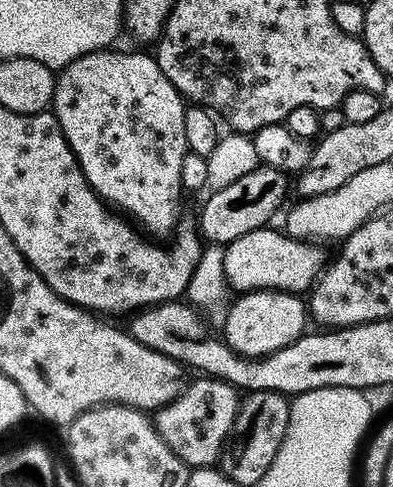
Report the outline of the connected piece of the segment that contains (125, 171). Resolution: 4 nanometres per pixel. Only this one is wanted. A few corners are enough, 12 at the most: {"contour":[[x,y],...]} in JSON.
{"contour":[[95,50],[50,110],[92,191],[149,235],[182,214],[186,102]]}

